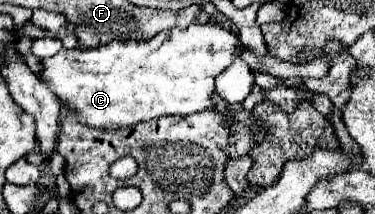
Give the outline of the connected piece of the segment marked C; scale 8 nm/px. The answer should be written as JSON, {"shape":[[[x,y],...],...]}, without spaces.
{"shape":[[[189,24],[187,28],[173,28],[157,34],[149,42],[111,42],[101,48],[61,48],[55,56],[41,60],[39,80],[73,112],[77,112],[79,122],[113,130],[121,126],[133,126],[159,116],[187,116],[195,112],[209,110],[213,106],[211,96],[215,92],[215,78],[227,68],[239,54],[239,38],[217,26],[217,24]]]}

